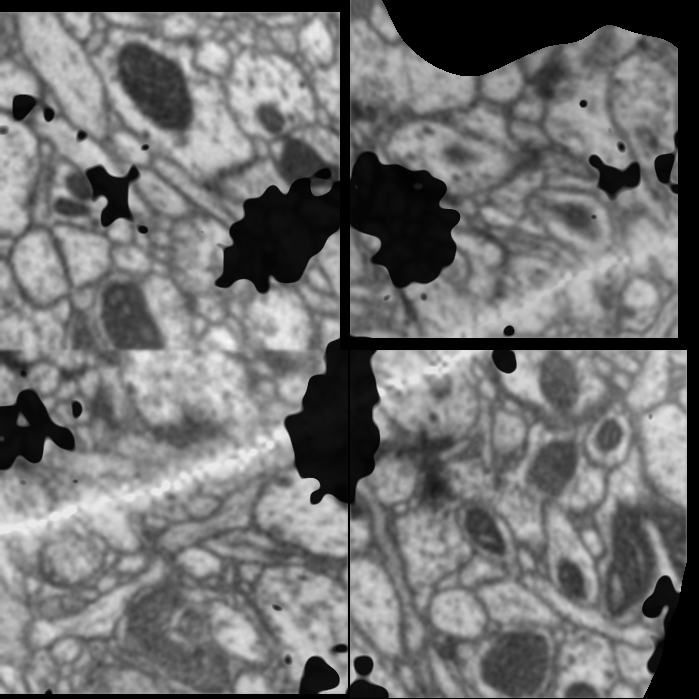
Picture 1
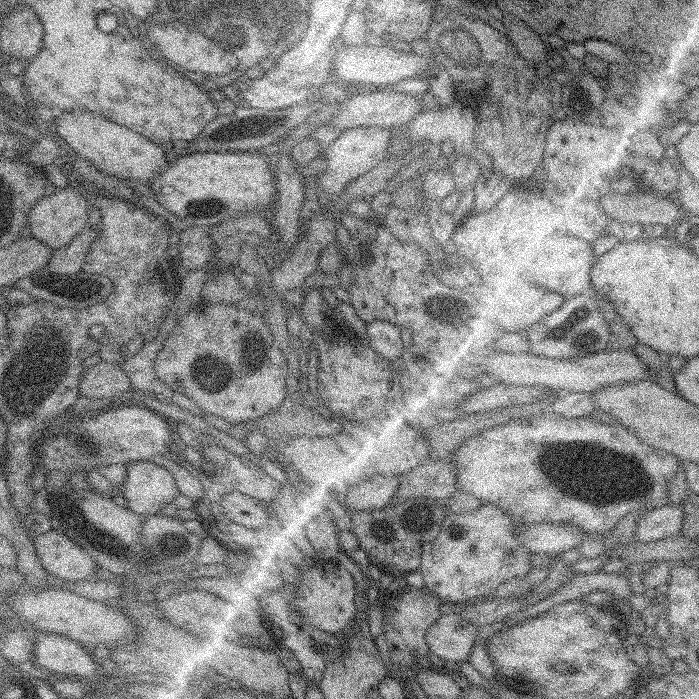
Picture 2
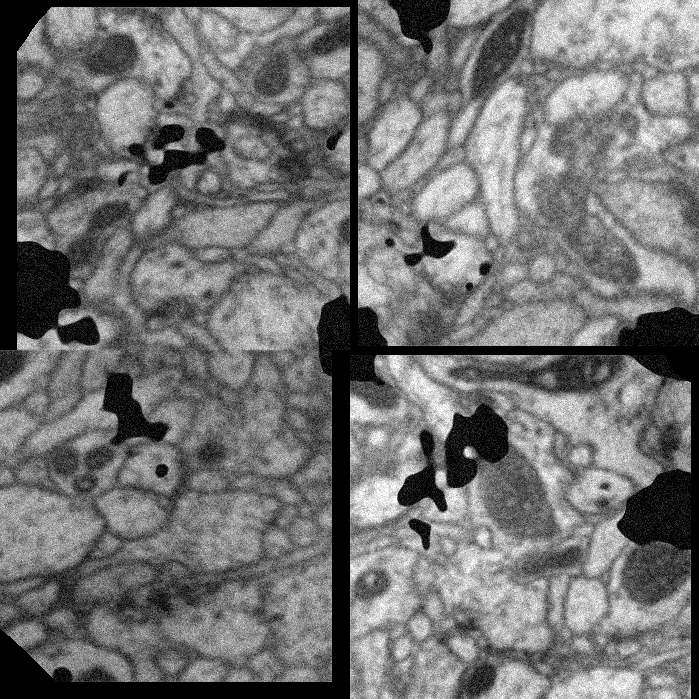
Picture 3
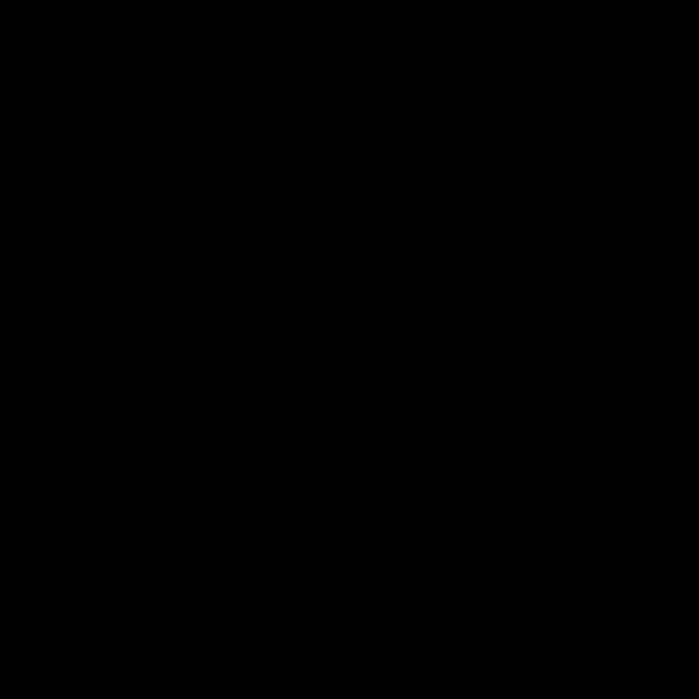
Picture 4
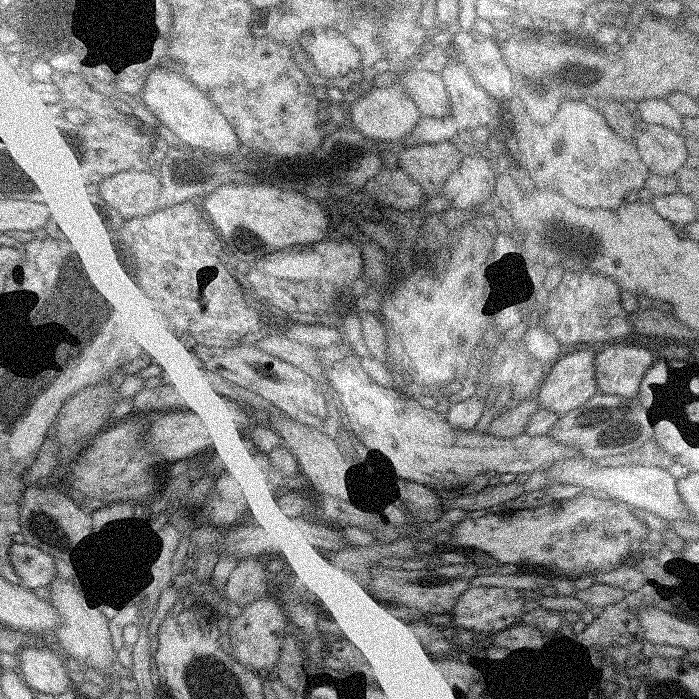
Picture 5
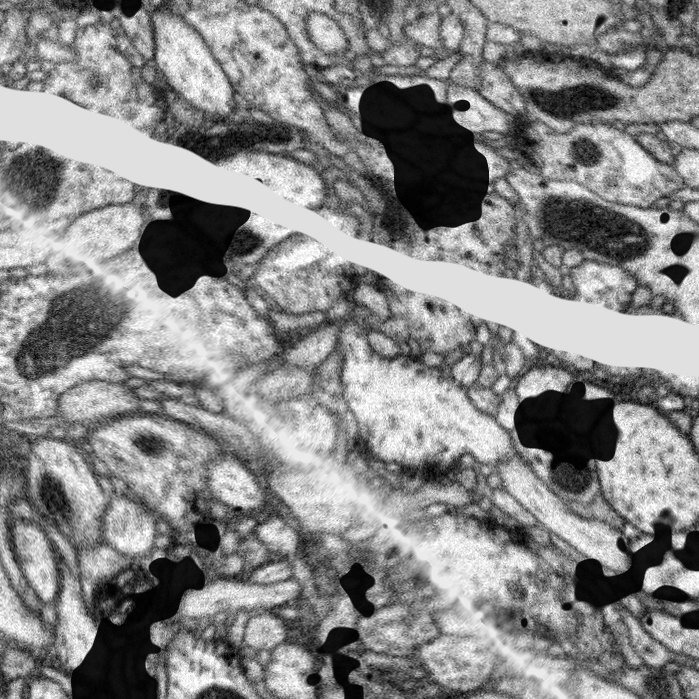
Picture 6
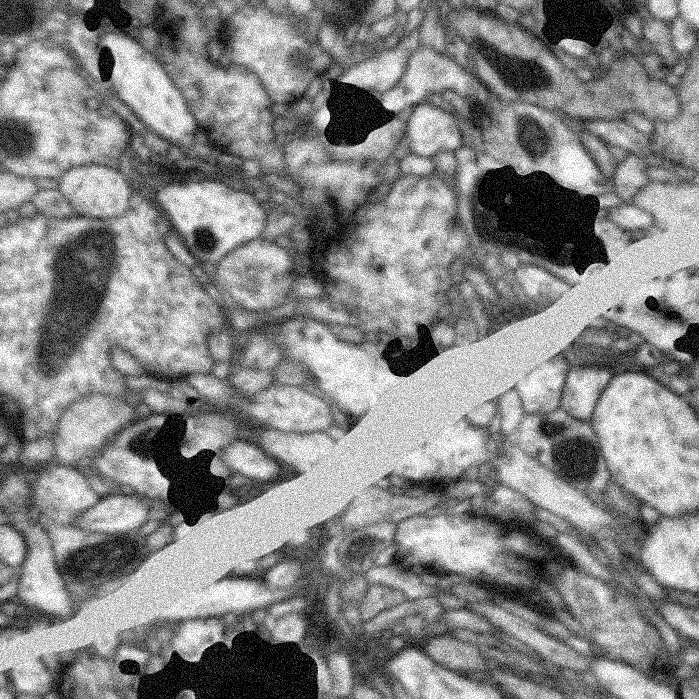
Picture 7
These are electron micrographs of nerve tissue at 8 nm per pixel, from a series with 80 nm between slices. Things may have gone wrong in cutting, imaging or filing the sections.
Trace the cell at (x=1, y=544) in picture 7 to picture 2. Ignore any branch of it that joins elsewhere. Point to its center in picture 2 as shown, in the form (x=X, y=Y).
(x=59, y=554)

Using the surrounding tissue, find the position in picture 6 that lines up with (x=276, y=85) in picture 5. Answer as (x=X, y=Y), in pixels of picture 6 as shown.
(x=272, y=54)

